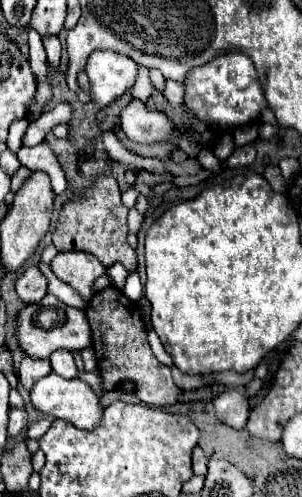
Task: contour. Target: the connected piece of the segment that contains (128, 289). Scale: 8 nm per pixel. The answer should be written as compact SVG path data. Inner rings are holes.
M136 272L126 278L124 294L126 294L130 300L134 300L134 302L138 302L138 300L142 298L142 284L140 284L140 276L138 276Z

